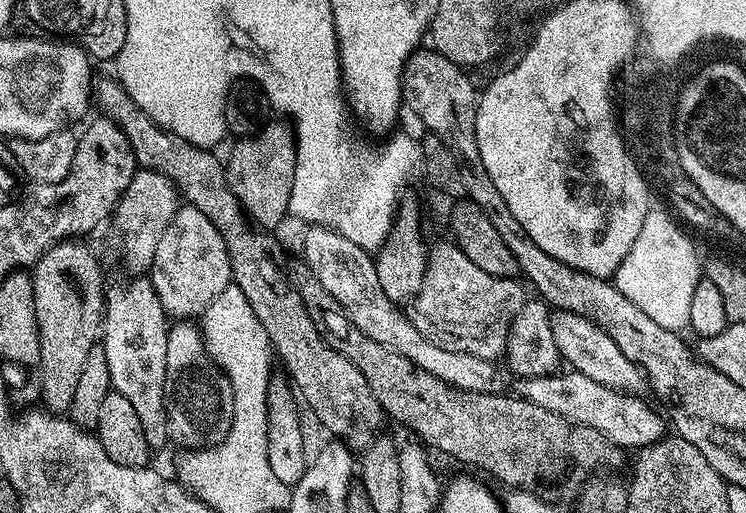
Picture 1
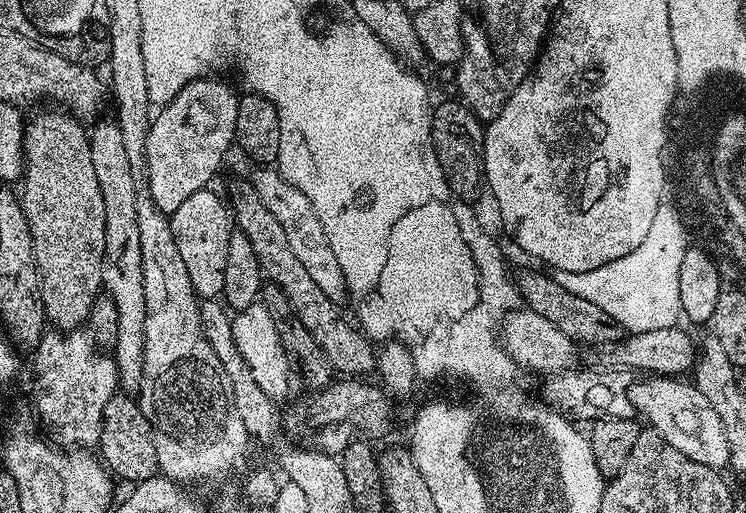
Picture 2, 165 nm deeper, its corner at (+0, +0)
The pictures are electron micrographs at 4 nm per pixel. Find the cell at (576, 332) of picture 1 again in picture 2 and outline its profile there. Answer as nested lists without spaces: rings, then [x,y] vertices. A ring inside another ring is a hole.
[[[649,375],[646,380],[634,382],[628,387],[630,402],[634,402],[637,413],[645,416],[647,423],[660,433],[660,437],[674,450],[682,450],[686,458],[694,458],[694,462],[702,462],[702,466],[724,470],[729,467],[728,443],[726,430],[722,430],[722,422],[718,414],[706,402],[706,394],[698,391],[695,383],[683,384],[683,379],[671,376]]]

